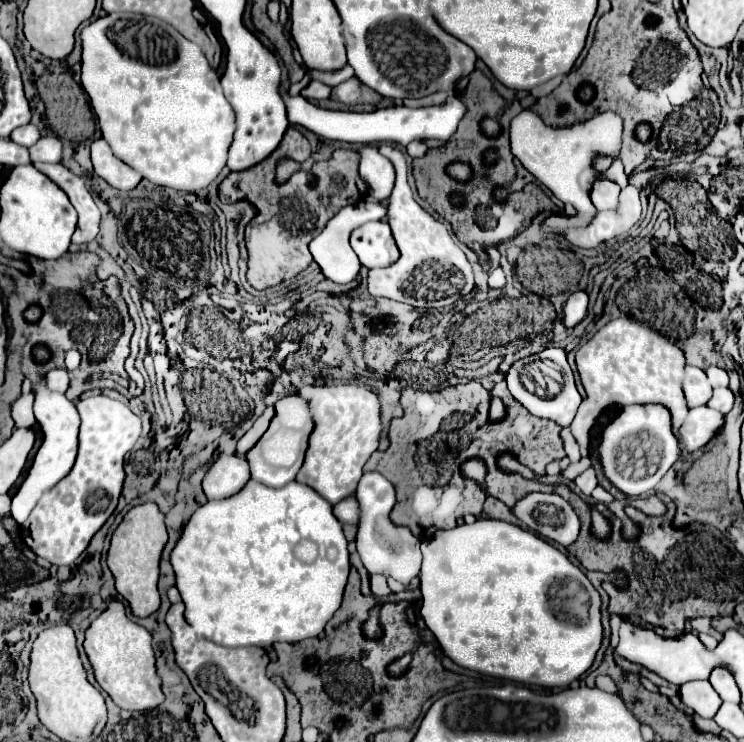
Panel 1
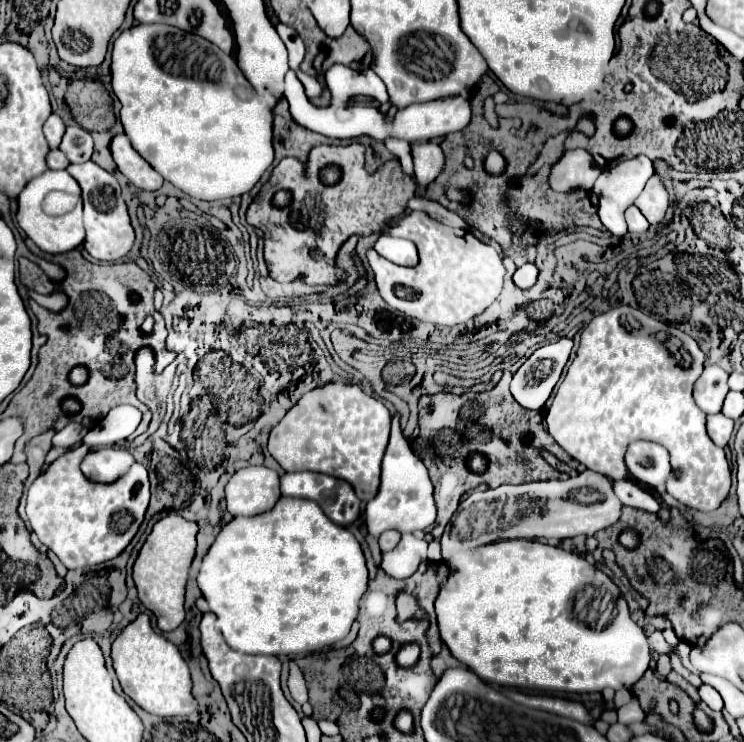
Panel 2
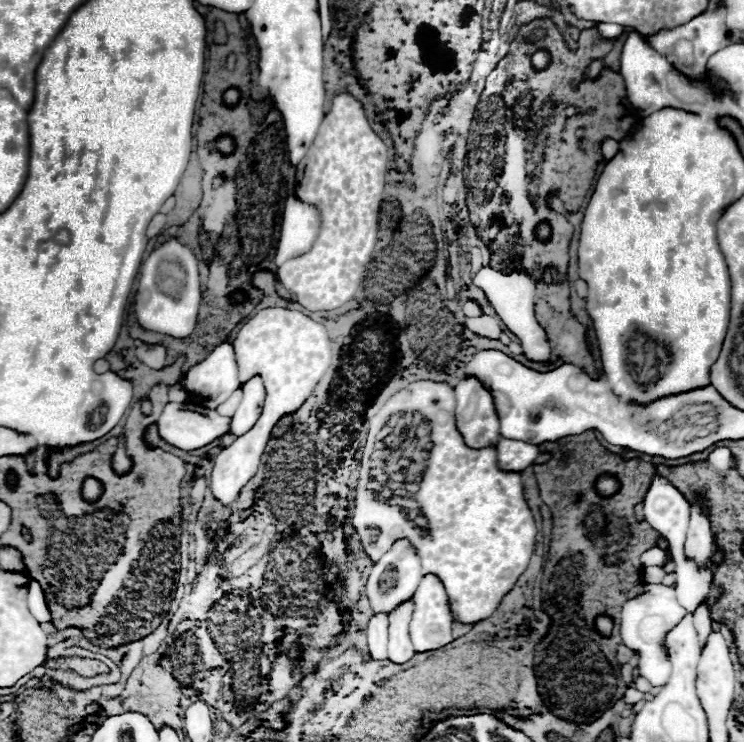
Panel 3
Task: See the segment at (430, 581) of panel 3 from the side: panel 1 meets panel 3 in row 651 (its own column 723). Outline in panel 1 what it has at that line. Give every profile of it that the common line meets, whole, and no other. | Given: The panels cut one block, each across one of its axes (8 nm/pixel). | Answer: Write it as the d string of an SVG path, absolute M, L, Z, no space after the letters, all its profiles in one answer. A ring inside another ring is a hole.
M700 406L688 412L688 418L682 424L680 434L686 442L686 448L690 452L696 452L704 448L708 442L712 442L722 428L724 428L724 414L708 406Z

